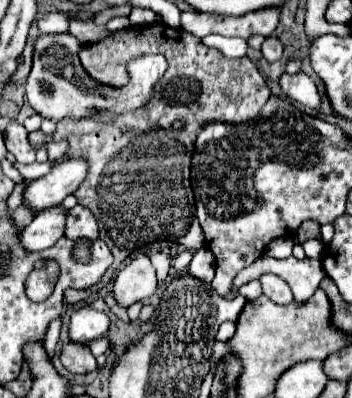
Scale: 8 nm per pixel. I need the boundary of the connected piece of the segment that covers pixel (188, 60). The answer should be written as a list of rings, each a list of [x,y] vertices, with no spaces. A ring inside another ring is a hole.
[[[163,22],[132,26],[114,32],[110,40],[80,48],[80,60],[86,72],[96,76],[98,82],[110,86],[122,86],[126,82],[126,64],[130,60],[142,54],[166,56],[168,70],[158,86],[154,86],[150,106],[134,114],[120,116],[108,126],[94,120],[62,120],[58,122],[54,136],[46,136],[42,130],[30,132],[28,136],[34,146],[40,142],[68,142],[66,154],[62,154],[52,168],[72,158],[88,160],[86,180],[82,180],[82,186],[78,186],[74,196],[80,206],[94,214],[100,238],[114,254],[112,272],[132,252],[156,240],[170,240],[188,250],[204,248],[204,236],[196,218],[196,204],[190,186],[194,142],[208,122],[248,122],[258,116],[270,98],[270,88],[250,58],[230,60],[218,50],[206,48],[200,38],[190,36],[188,32],[172,31],[171,39],[166,36],[165,30]]]

